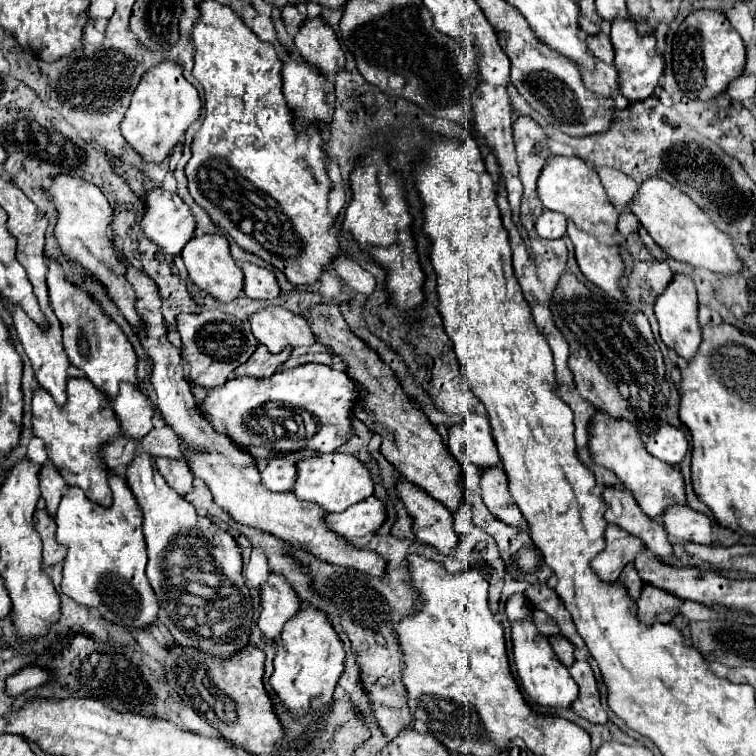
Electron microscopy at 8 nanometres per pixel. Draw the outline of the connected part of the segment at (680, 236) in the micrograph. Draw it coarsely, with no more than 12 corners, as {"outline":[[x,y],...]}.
{"outline":[[647,178],[629,202],[675,260],[737,274],[729,236],[679,188]]}

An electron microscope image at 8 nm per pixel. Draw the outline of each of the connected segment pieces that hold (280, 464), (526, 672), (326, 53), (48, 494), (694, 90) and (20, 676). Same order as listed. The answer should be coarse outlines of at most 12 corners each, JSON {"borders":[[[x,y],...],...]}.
{"borders":[[[271,458],[261,474],[273,492],[287,492],[297,468],[285,458]],[[533,616],[511,622],[527,696],[569,708],[577,684]],[[321,16],[299,26],[303,58],[333,76],[345,64],[337,34]],[[51,460],[41,464],[39,486],[55,514],[65,480]],[[723,12],[689,14],[673,38],[673,72],[709,100],[745,70]],[[43,668],[9,676],[7,694],[19,696],[51,680]]]}

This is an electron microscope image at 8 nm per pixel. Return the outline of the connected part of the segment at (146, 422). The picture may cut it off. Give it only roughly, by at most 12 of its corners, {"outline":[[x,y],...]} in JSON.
{"outline":[[121,382],[111,404],[123,436],[153,430],[155,406],[139,384]]}

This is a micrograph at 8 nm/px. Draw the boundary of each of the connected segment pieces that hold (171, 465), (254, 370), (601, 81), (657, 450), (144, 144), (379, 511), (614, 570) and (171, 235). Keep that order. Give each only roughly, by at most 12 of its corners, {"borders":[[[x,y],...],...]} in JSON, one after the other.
{"borders":[[[157,458],[157,468],[167,484],[185,496],[193,488],[189,464]],[[257,346],[253,356],[233,370],[235,376],[267,378],[291,356],[291,348],[271,354]],[[595,58],[581,68],[583,84],[597,94],[619,94],[613,66]],[[663,424],[645,448],[675,466],[689,442],[679,428]],[[181,64],[147,70],[121,134],[145,162],[169,158],[199,116]],[[371,496],[345,512],[327,514],[327,526],[345,540],[375,534],[387,518]],[[617,524],[591,562],[601,580],[617,580],[645,546]],[[175,192],[145,196],[147,238],[175,256],[193,238],[191,208]]]}

